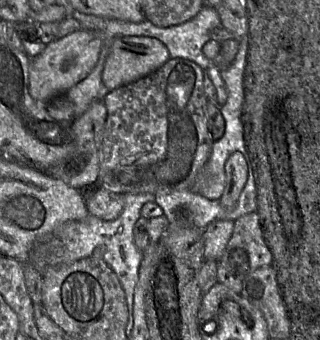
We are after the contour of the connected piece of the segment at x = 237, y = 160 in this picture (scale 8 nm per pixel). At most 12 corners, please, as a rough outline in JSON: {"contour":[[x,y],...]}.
{"contour":[[236,151],[225,163],[220,205],[233,208],[247,182],[244,156]]}

